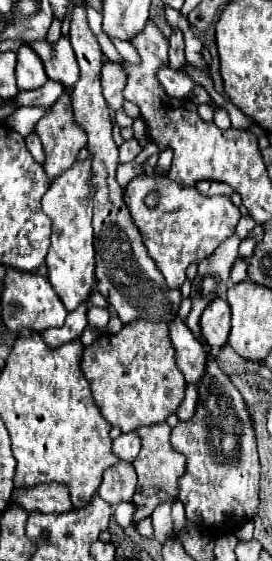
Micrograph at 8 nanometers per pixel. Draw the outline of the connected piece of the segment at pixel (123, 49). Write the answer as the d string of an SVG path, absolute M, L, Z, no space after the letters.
M113 40L113 44L119 50L119 54L123 56L123 60L127 60L131 64L135 64L135 62L139 64L139 54L135 52L135 46L131 46L129 42L119 42L119 40Z

